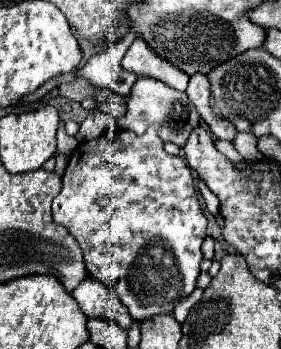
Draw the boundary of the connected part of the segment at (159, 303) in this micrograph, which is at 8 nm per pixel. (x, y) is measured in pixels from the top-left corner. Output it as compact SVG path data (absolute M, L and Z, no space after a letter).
M147 128L141 136L129 130L113 130L83 142L69 156L63 188L53 200L53 220L77 238L91 278L107 284L137 322L155 314L171 314L195 290L201 272L201 244L207 236L207 218L201 212L191 170L183 158L165 152L155 128Z

